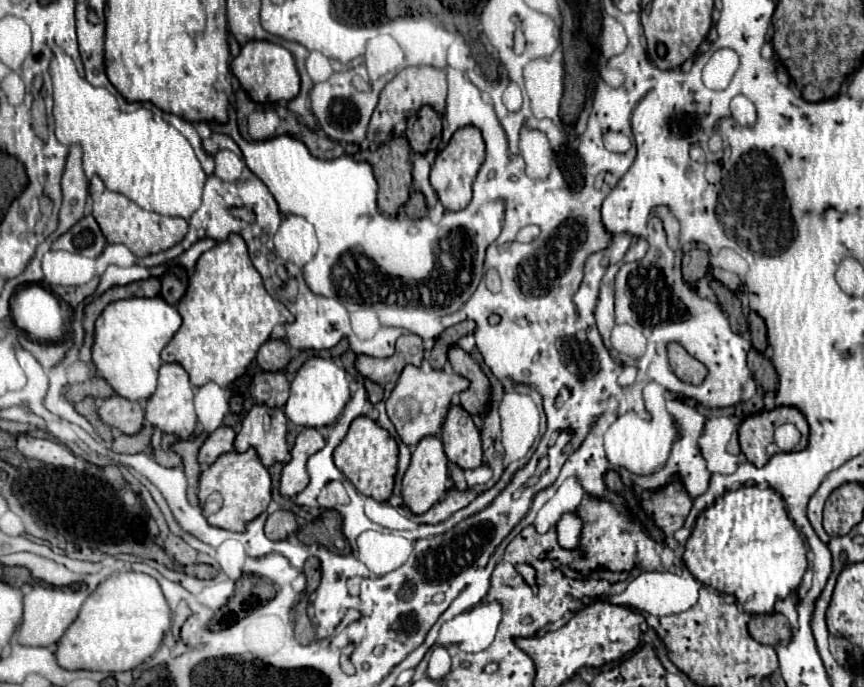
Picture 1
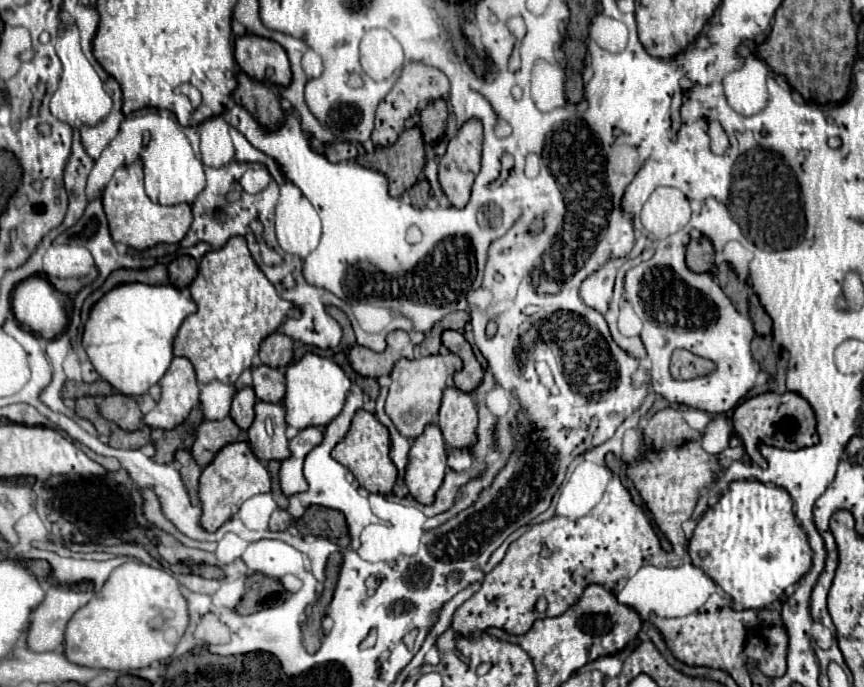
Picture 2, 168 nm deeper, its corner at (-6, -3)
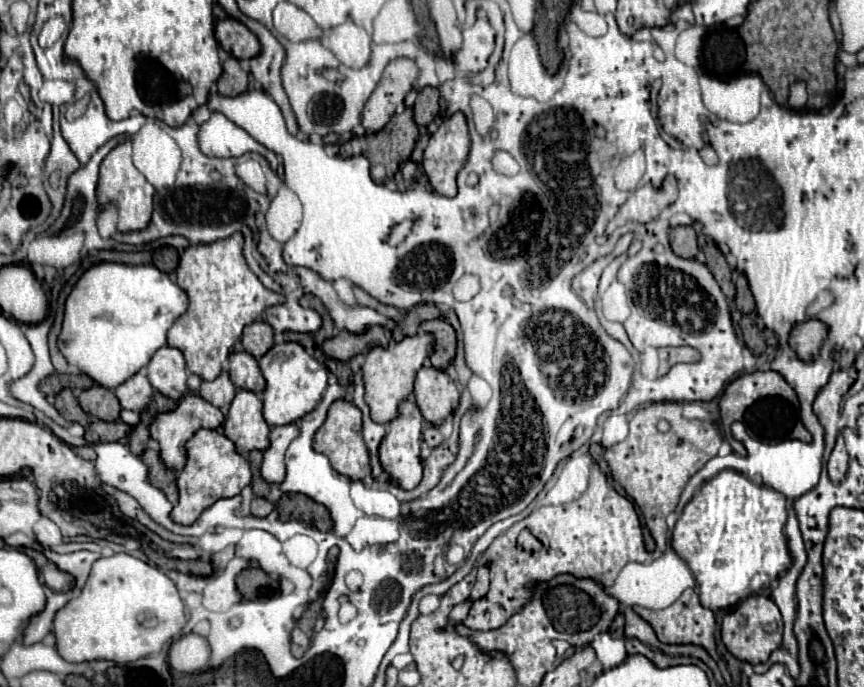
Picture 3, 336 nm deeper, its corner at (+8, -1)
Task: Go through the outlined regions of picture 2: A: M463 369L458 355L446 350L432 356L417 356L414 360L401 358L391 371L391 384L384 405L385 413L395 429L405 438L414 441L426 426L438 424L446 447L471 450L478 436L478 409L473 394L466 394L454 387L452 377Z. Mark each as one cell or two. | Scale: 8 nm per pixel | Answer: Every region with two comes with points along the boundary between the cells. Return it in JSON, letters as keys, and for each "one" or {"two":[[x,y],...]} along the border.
{"A":{"two":[[452,384],[442,392],[437,423]]}}

